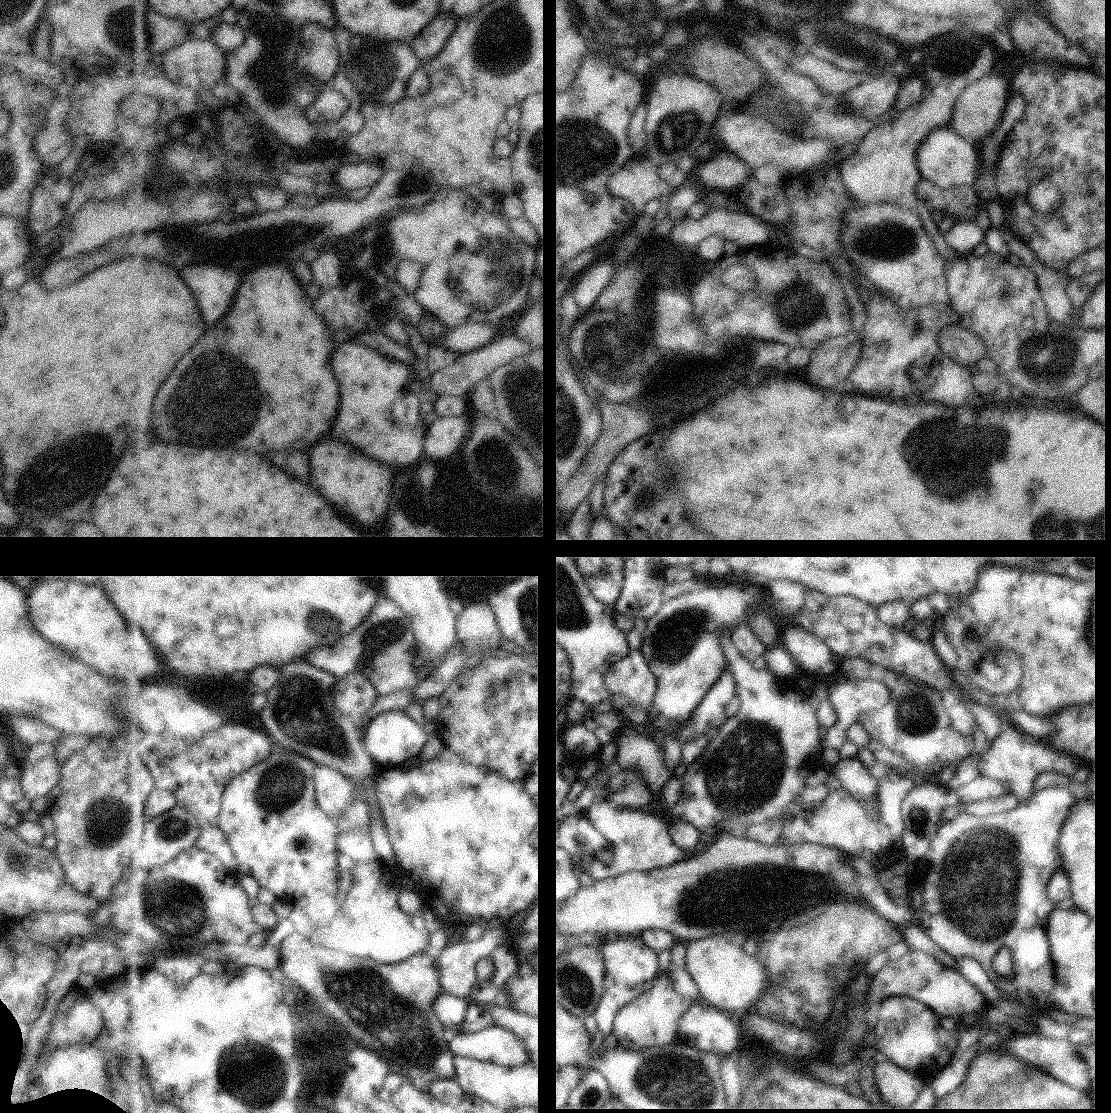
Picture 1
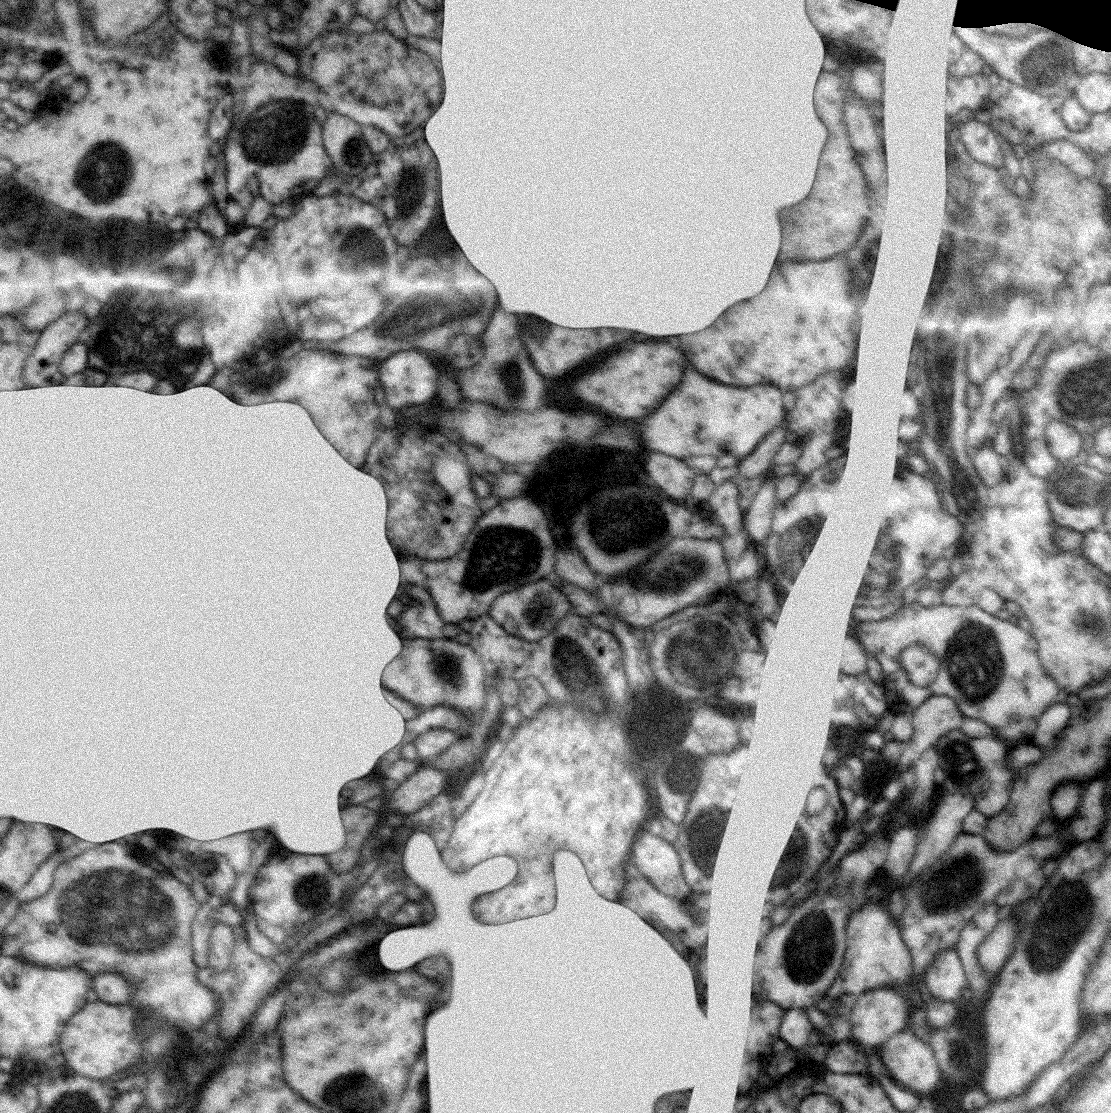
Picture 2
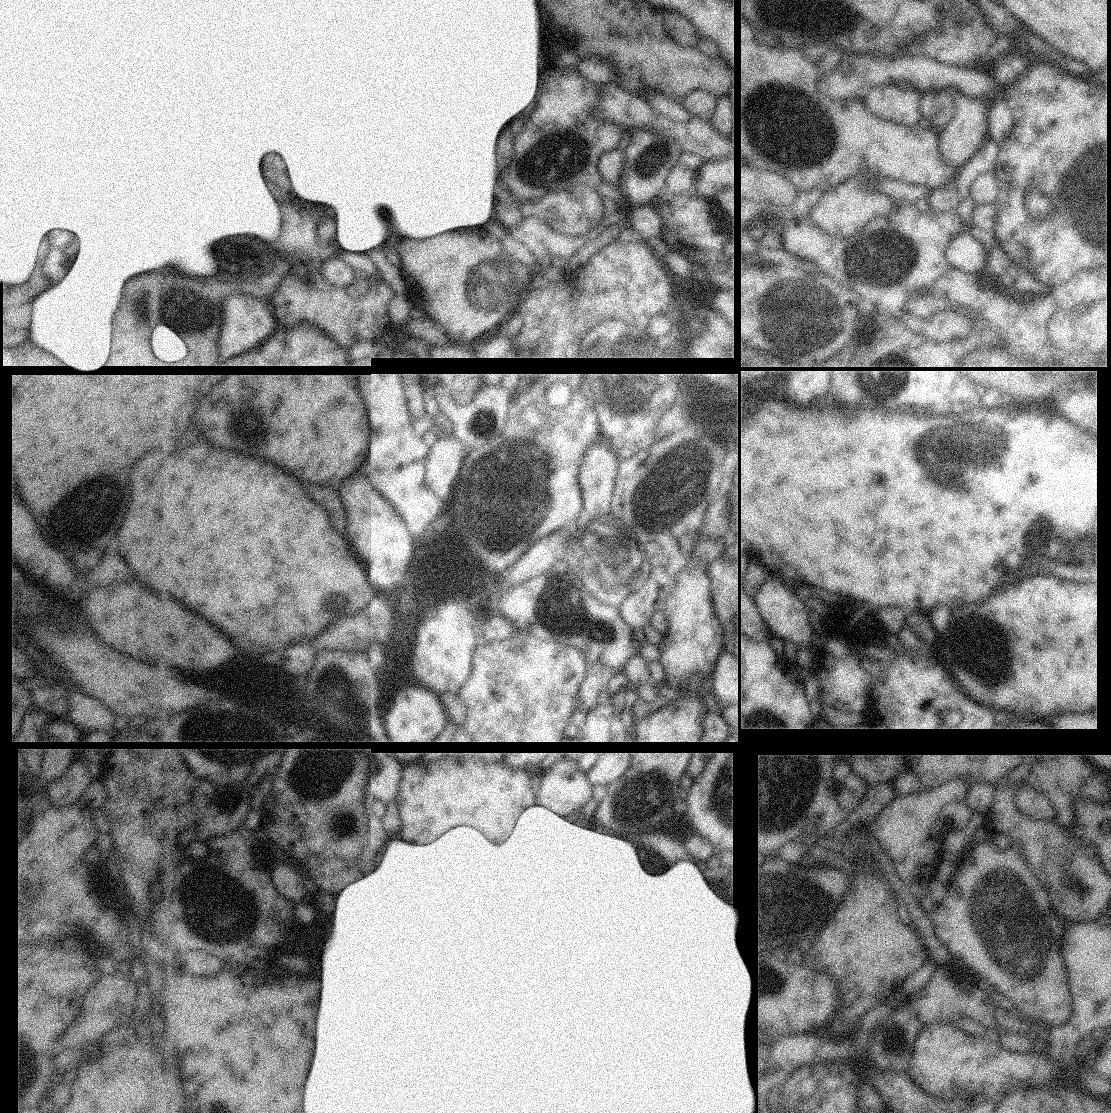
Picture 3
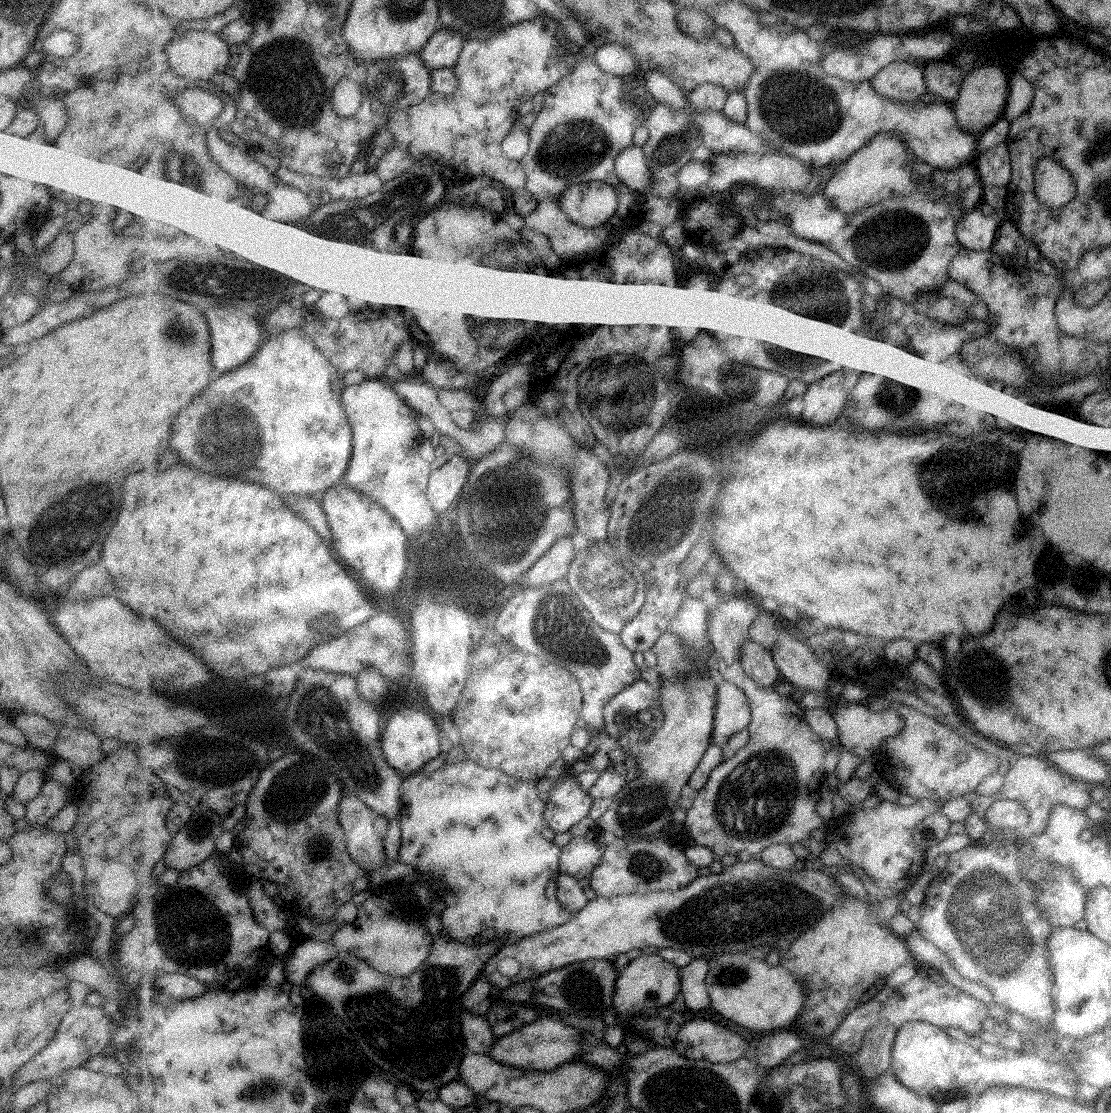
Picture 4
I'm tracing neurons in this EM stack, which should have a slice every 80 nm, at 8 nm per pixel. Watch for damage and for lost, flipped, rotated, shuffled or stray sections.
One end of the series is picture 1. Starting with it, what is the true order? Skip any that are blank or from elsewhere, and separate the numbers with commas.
1, 2, 4, 3

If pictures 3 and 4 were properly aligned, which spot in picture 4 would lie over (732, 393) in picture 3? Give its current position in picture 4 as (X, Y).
(731, 407)

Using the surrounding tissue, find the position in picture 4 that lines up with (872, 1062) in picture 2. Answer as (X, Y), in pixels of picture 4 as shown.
(995, 135)

